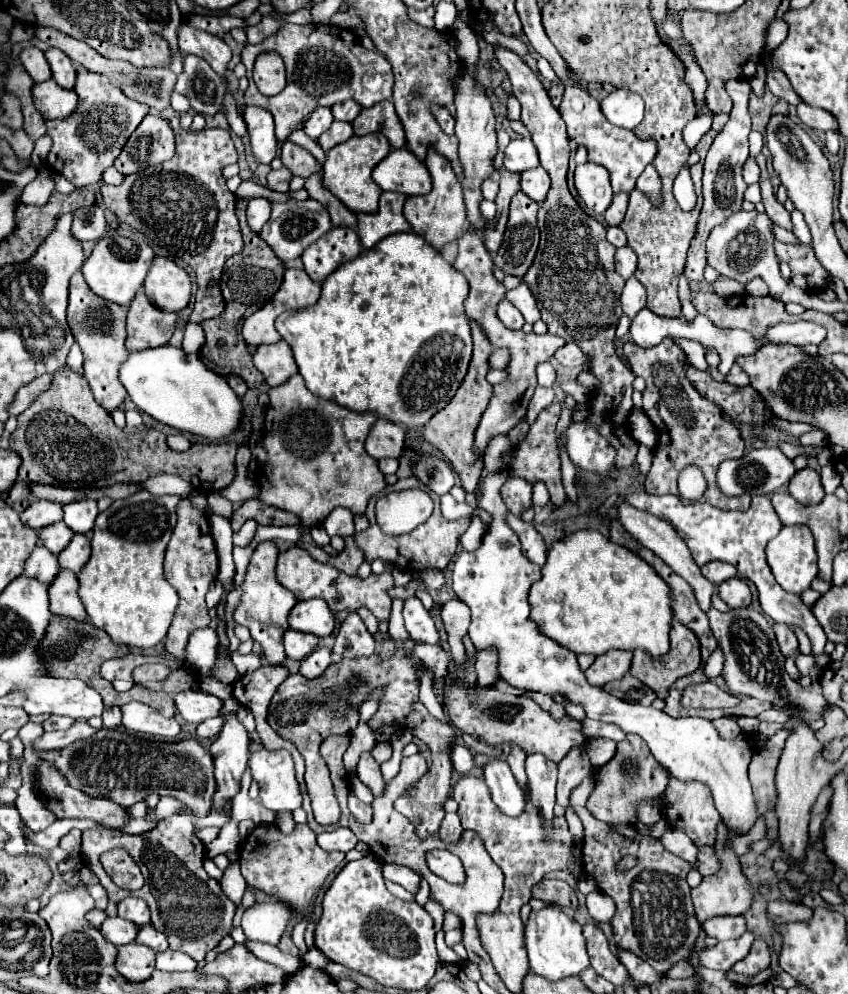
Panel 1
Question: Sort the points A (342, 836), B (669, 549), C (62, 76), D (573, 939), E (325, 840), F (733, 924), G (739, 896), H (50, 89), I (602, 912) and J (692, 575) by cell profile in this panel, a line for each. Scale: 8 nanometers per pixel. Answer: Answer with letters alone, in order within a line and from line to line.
A E
B J
C
D
F
G
H
I

